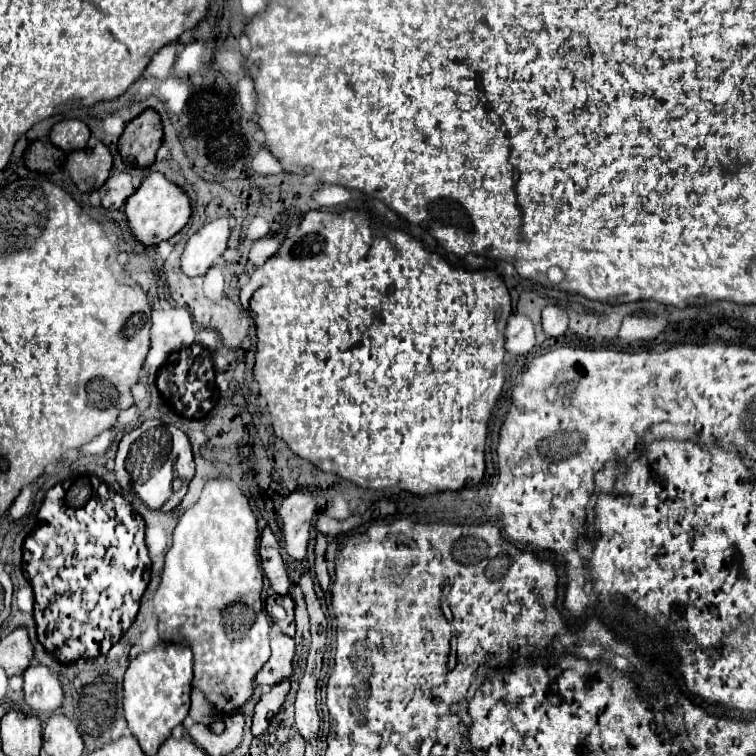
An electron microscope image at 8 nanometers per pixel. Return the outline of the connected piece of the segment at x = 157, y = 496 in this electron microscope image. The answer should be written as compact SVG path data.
M144 422L132 432L124 434L116 452L116 480L122 488L132 486L132 490L154 510L176 508L194 476L194 460L188 436L170 424Z

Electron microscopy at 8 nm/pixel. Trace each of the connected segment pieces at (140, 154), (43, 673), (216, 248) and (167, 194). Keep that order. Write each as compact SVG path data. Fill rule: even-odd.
M144 110L140 116L130 120L120 136L120 156L138 168L146 168L154 162L156 152L162 144L164 132L156 110Z
M30 666L24 674L24 698L34 712L54 712L62 704L62 684L46 666Z
M222 216L204 224L194 236L190 236L184 254L182 270L188 276L202 276L224 254L230 236L230 218Z
M150 172L140 184L140 188L126 202L126 218L130 230L144 246L160 244L162 240L168 240L174 234L178 234L186 226L190 212L192 212L192 204L186 190L174 184L172 180L168 180L162 172Z

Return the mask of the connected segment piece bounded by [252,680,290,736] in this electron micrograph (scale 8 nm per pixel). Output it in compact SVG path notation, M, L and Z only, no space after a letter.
M282 680L280 684L274 684L256 704L256 712L254 712L254 722L252 722L252 732L258 736L268 728L268 722L272 716L278 714L280 706L284 704L284 698L290 690L290 680Z

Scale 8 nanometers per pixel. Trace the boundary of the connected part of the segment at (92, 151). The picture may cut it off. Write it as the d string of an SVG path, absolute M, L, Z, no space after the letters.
M104 142L68 154L66 168L82 192L98 190L112 172L112 154Z

